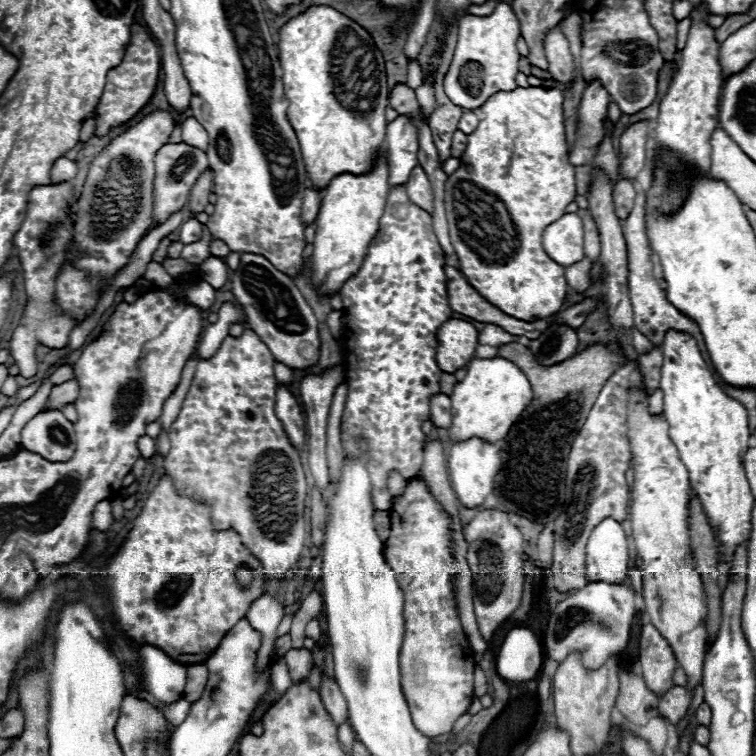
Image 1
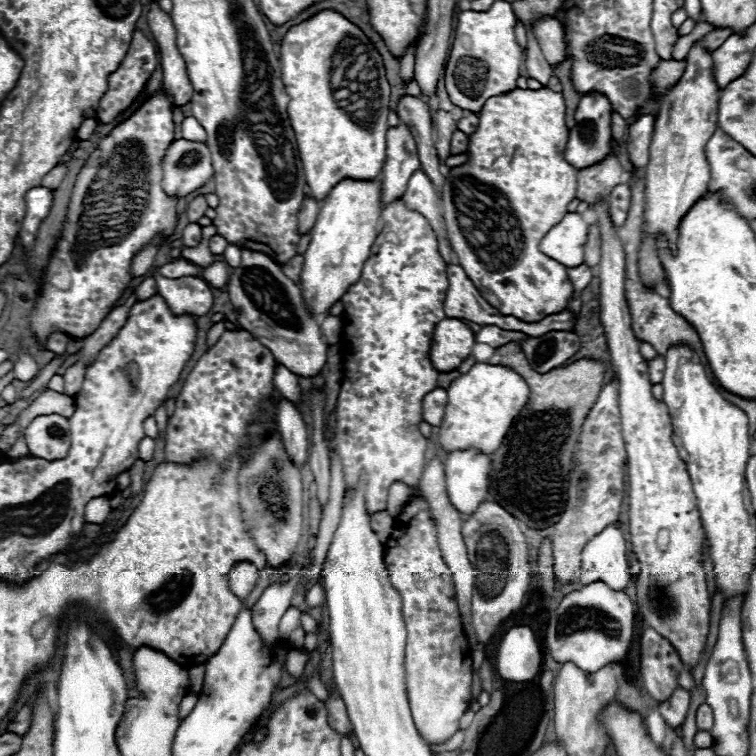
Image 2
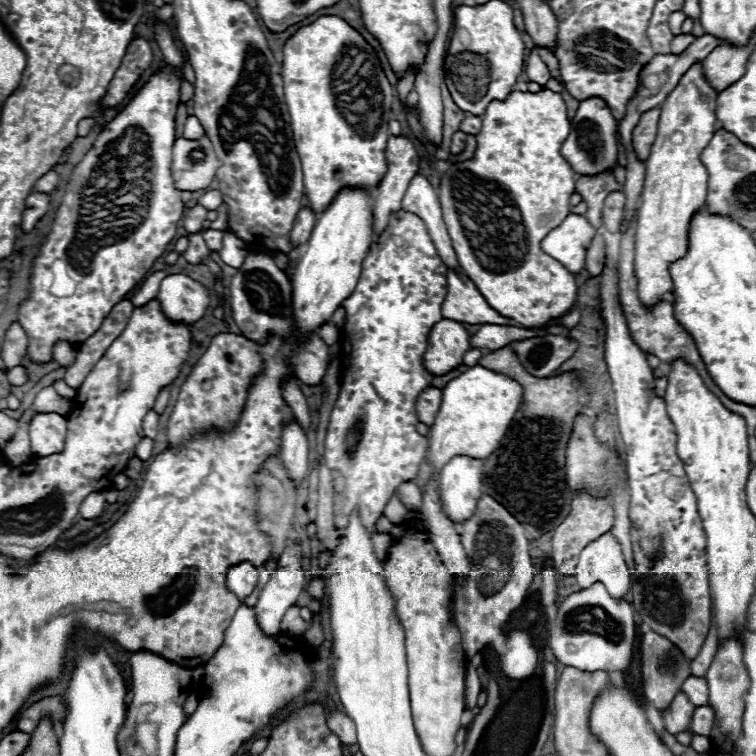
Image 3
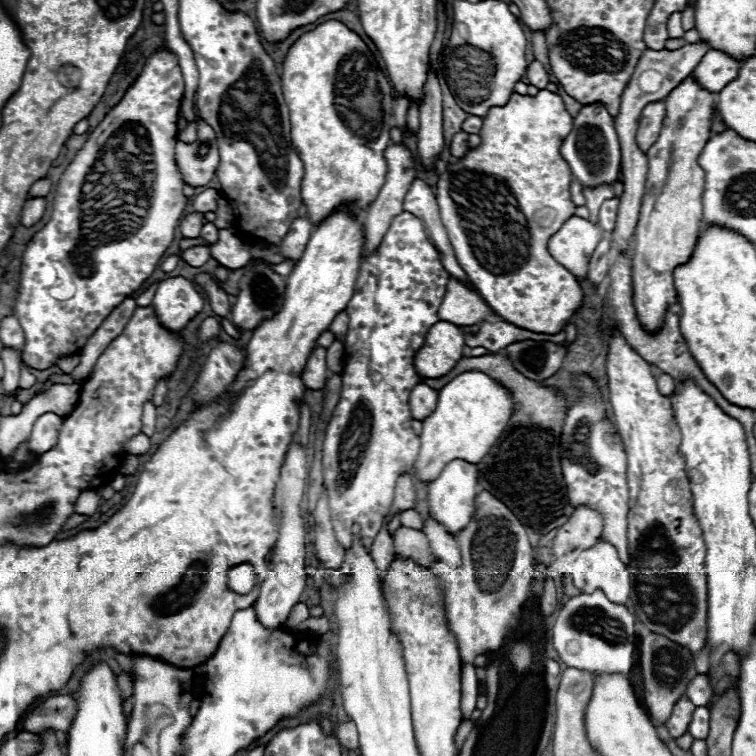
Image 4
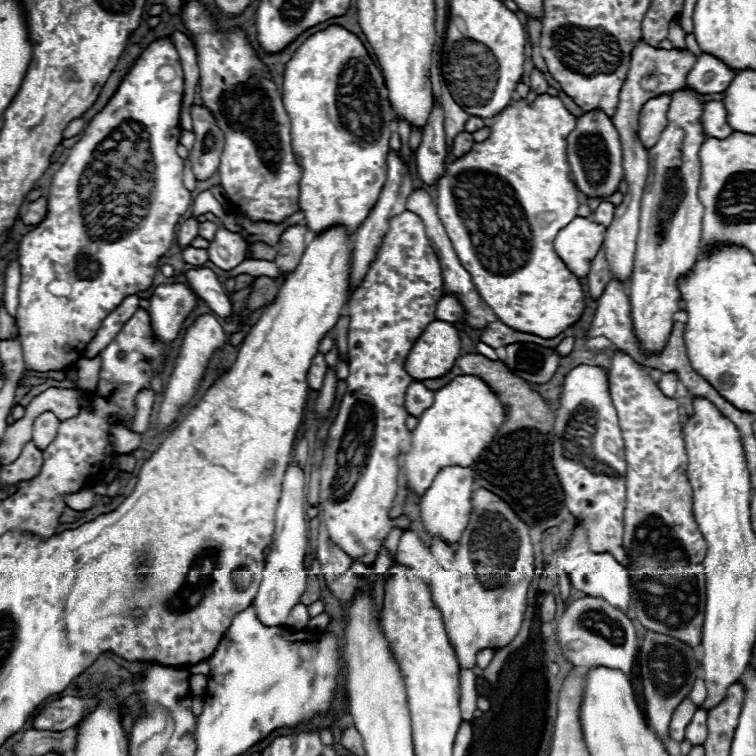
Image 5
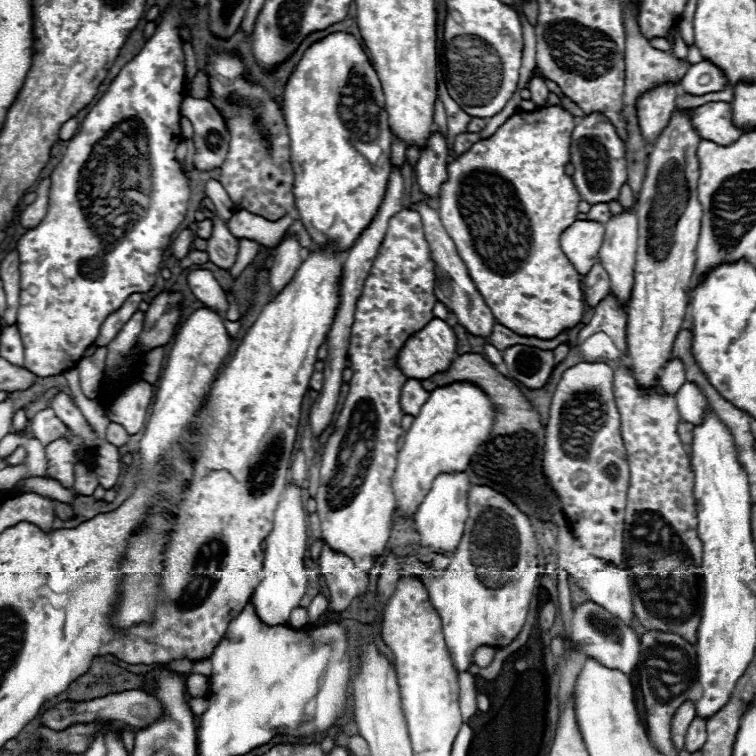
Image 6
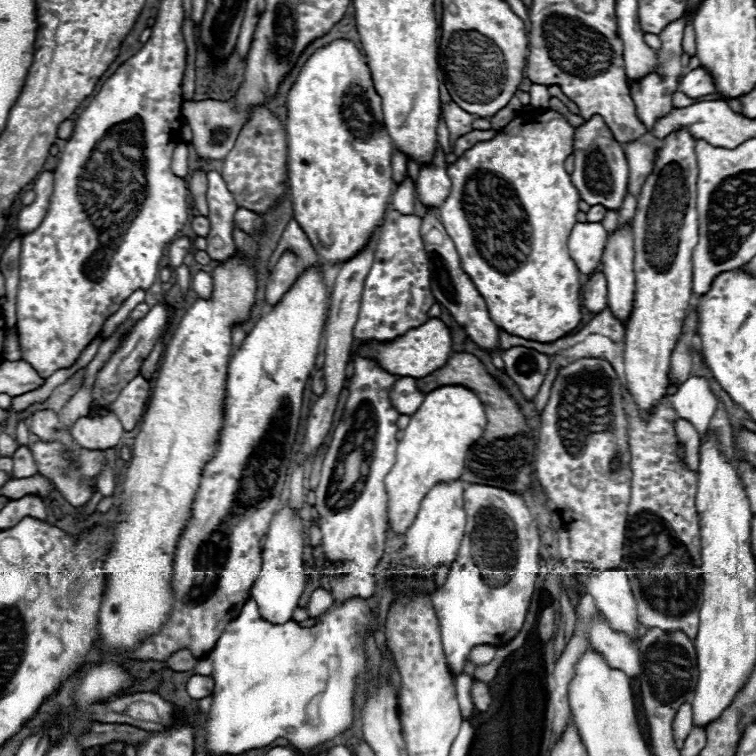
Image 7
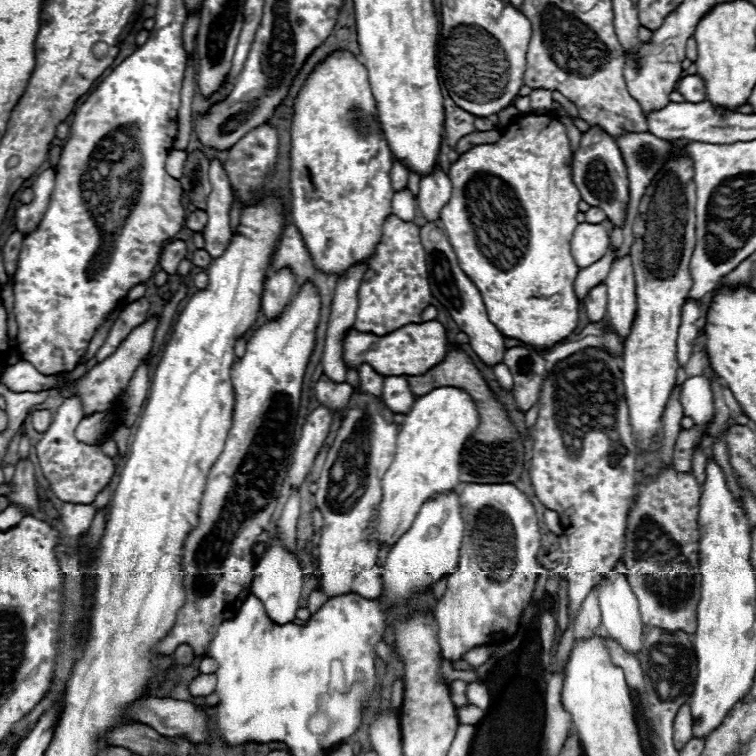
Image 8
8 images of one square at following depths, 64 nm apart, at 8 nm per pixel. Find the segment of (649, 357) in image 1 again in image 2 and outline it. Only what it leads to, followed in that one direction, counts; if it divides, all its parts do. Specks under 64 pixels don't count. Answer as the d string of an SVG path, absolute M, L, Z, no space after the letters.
M658 356L656 360L648 362L648 372L650 372L650 382L652 384L662 382L662 376L664 376L664 358Z

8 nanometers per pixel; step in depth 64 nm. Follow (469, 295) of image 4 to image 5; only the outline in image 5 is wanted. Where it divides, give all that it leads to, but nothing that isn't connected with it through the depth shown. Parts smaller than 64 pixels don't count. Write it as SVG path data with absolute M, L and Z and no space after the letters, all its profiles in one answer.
M444 296L440 300L440 304L436 306L436 318L444 320L444 322L458 322L458 320L462 320L462 308L456 302L454 296Z

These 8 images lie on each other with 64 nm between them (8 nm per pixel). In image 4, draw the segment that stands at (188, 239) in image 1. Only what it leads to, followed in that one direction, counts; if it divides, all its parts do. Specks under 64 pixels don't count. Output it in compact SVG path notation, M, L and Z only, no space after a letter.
M194 246L182 252L182 260L188 262L190 266L202 266L204 262L210 260L210 252L206 246Z

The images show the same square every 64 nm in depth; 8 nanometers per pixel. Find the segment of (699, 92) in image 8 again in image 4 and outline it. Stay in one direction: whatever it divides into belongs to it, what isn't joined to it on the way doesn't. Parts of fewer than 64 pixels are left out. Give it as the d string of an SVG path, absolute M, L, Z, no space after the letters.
M708 50L700 64L692 70L692 78L708 92L720 92L728 82L738 76L740 62L728 58L718 50Z

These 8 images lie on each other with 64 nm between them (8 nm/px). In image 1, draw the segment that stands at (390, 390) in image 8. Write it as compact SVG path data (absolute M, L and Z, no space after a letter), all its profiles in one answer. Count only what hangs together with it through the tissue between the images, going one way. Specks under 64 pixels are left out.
M442 392L430 398L430 422L438 428L450 426L450 398Z

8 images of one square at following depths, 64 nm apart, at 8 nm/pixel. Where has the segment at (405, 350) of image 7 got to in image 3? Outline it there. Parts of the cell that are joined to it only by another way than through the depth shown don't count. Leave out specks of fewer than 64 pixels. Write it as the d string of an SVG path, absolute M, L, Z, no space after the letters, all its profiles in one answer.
M440 320L432 326L422 364L430 374L442 376L444 372L456 368L468 350L470 336L464 326L454 320Z

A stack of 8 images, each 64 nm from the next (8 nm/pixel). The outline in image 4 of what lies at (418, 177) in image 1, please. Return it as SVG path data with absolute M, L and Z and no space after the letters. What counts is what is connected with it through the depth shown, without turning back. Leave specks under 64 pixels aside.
M422 180L412 182L412 188L408 190L408 194L404 198L404 210L412 212L414 216L418 216L422 220L422 224L424 224L424 228L428 232L428 238L432 240L432 246L440 252L440 262L444 264L444 270L452 278L470 284L466 272L460 268L460 264L458 264L458 260L454 256L454 250L452 250L452 244L448 240L446 228L444 228L444 224L440 220L436 196Z

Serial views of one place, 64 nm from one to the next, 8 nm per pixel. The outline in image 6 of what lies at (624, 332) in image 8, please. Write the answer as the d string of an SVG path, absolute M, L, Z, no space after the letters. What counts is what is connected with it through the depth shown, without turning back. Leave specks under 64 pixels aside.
M636 210L620 214L606 222L606 236L600 248L600 262L610 278L610 292L622 306L628 304L634 286L634 256L636 256L638 220Z

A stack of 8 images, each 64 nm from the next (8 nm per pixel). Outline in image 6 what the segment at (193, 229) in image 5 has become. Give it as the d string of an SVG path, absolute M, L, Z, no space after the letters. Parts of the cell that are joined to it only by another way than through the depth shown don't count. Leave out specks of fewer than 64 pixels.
M188 228L188 230L182 230L182 232L176 236L176 240L172 242L172 254L174 254L178 260L182 260L182 258L188 254L188 248L190 248L190 244L192 244L192 238L194 238L194 234L192 234L192 230Z

